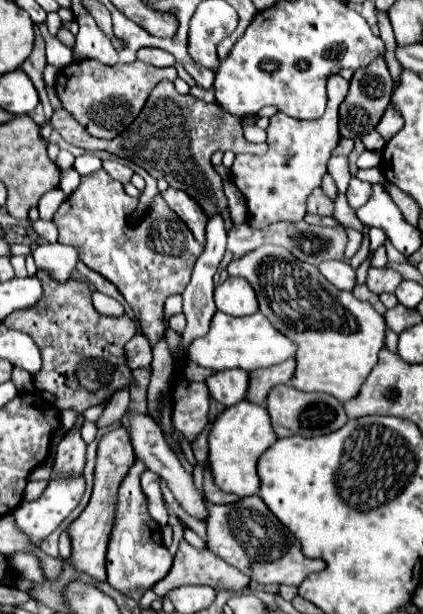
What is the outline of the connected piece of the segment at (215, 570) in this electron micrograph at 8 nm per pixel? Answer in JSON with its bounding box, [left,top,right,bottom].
[152,540,250,598]

